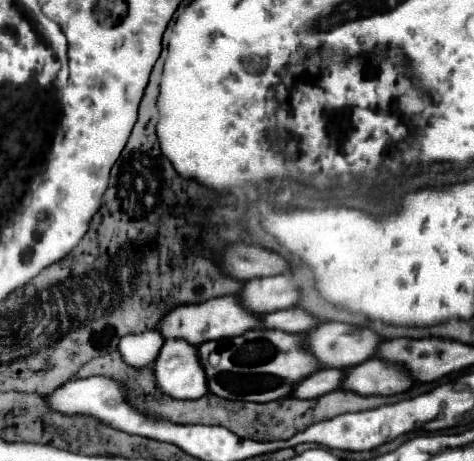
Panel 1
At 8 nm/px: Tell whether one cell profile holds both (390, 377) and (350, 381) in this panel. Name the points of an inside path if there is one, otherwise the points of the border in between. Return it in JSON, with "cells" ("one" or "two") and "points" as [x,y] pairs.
{"cells":"one","points":[[370,370]]}

